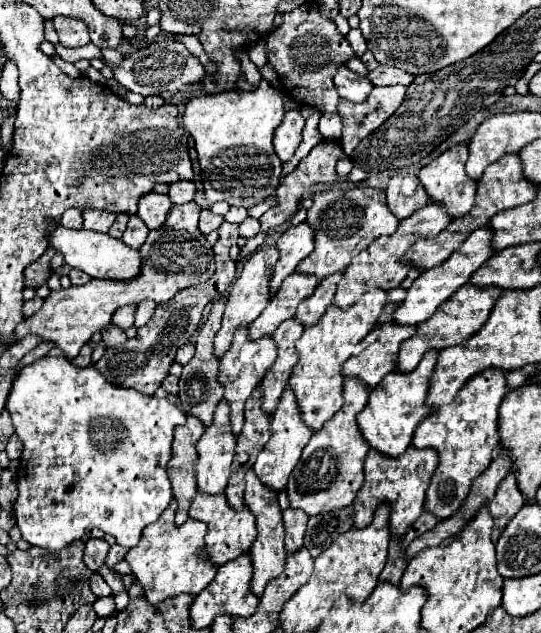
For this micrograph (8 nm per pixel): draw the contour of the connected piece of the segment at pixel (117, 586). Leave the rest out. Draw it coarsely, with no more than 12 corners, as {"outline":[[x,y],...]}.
{"outline":[[103,566],[98,573],[112,587],[112,593],[124,589],[122,577]]}

